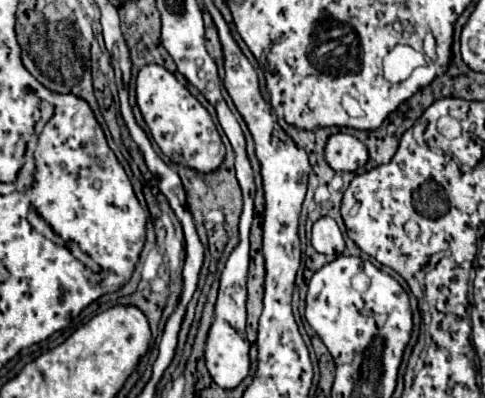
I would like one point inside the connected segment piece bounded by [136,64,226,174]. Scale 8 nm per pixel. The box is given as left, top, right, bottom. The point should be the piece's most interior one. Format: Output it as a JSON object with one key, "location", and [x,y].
{"location":[188,120]}

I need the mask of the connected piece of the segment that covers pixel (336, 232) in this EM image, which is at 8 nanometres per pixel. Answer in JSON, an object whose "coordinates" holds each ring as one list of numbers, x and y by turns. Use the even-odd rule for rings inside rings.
{"coordinates":[[324,216,314,222,312,246,320,254,342,254,344,252,344,236,332,218]]}

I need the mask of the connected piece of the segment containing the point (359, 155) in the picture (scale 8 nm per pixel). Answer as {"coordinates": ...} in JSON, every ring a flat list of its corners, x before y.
{"coordinates":[[338,132,326,144,326,162,336,172,356,172,366,166,368,152,358,138]]}

